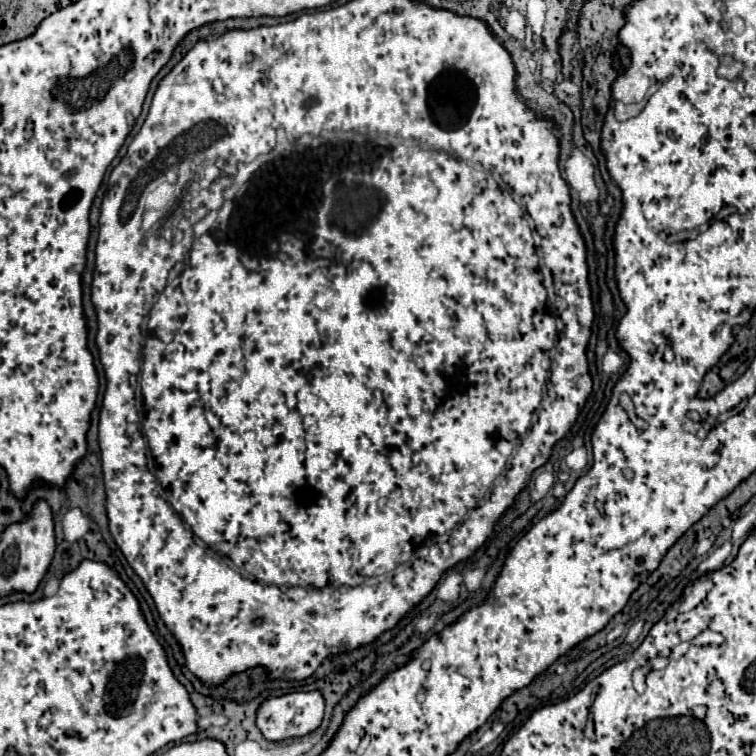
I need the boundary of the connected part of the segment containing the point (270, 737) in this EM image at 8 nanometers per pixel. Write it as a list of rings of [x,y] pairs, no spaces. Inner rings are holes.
[[[319,691],[311,693],[291,693],[283,697],[269,697],[259,707],[259,731],[267,741],[285,741],[293,737],[305,737],[313,733],[323,721],[323,697]]]

